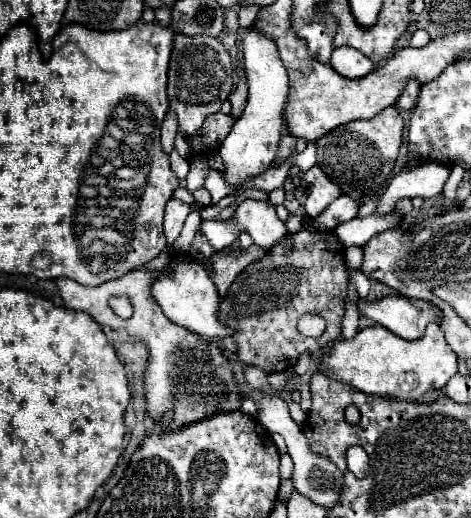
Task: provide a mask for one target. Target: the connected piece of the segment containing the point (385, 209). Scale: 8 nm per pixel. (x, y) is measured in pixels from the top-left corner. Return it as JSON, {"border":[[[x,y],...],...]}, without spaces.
{"border":[[[424,162],[416,168],[404,168],[398,176],[394,176],[386,188],[386,192],[380,196],[380,204],[376,208],[376,214],[390,214],[396,206],[398,198],[432,198],[442,192],[444,182],[450,176],[450,168],[434,162]]]}

